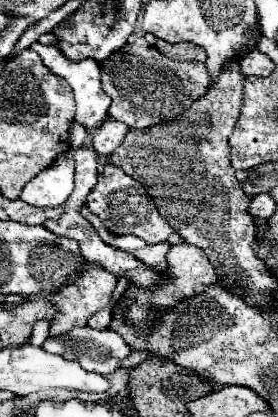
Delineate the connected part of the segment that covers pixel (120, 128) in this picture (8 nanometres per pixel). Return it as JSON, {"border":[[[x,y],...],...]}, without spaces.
{"border":[[[106,120],[102,124],[102,128],[94,134],[94,150],[100,156],[110,156],[126,138],[128,134],[128,126],[116,120]]]}

